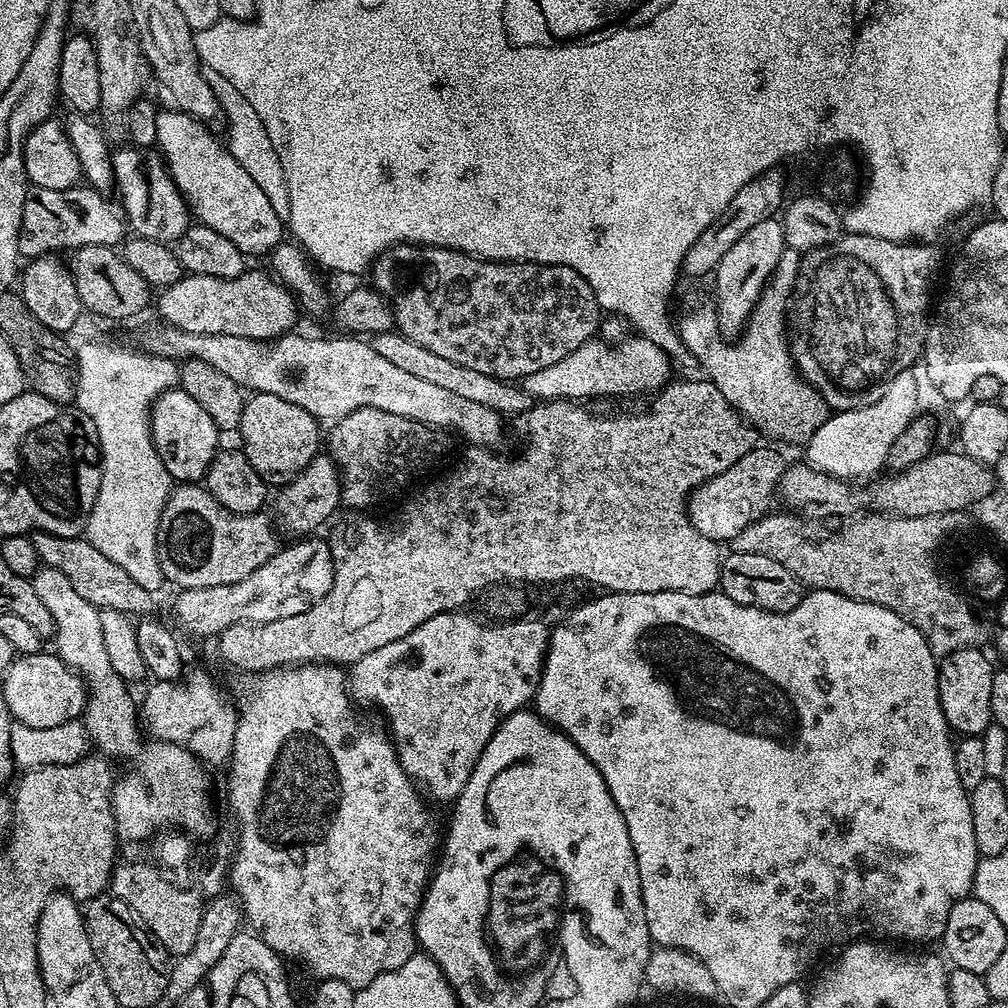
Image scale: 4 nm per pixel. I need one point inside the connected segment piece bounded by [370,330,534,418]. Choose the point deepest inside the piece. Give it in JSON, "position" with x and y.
{"position":[504,396]}

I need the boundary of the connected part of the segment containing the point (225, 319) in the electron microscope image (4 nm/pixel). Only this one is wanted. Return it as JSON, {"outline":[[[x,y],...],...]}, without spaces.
{"outline":[[[246,270],[233,280],[181,275],[178,282],[159,293],[163,323],[190,334],[230,334],[265,342],[291,333],[298,313],[296,298],[279,280],[264,272]]]}

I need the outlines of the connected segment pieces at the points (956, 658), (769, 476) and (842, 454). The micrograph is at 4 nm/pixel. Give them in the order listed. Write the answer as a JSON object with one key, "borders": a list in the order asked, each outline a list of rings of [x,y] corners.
{"borders":[[[[979,647],[966,650],[954,650],[954,654],[939,661],[936,677],[938,678],[938,698],[942,714],[949,729],[961,737],[981,737],[992,723],[990,710],[990,682],[994,665],[980,653]]],[[[753,446],[730,470],[710,478],[692,490],[688,498],[688,517],[706,538],[717,542],[731,542],[750,522],[769,515],[773,511],[772,496],[777,495],[780,480],[784,476],[786,461],[772,448]]],[[[911,370],[904,371],[897,371],[883,385],[884,393],[877,400],[861,408],[853,406],[829,415],[806,442],[807,463],[839,480],[864,482],[875,477],[881,471],[879,468],[887,465],[890,446],[894,446],[898,434],[902,434],[918,415],[917,383]]]]}

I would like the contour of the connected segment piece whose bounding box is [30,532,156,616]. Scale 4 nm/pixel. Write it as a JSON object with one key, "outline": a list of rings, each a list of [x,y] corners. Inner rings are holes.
{"outline":[[[33,532],[30,536],[34,550],[39,554],[41,563],[45,567],[53,567],[61,570],[62,574],[65,574],[66,578],[69,579],[74,590],[86,602],[90,602],[91,605],[99,609],[118,610],[120,613],[126,613],[131,616],[151,615],[153,613],[151,611],[154,608],[154,600],[156,600],[155,595],[146,590],[144,586],[139,585],[134,578],[131,578],[130,574],[122,569],[122,566],[119,566],[119,564],[106,557],[106,554],[101,552],[99,545],[95,541],[90,542],[85,538],[84,536],[50,535],[49,532]]]}

